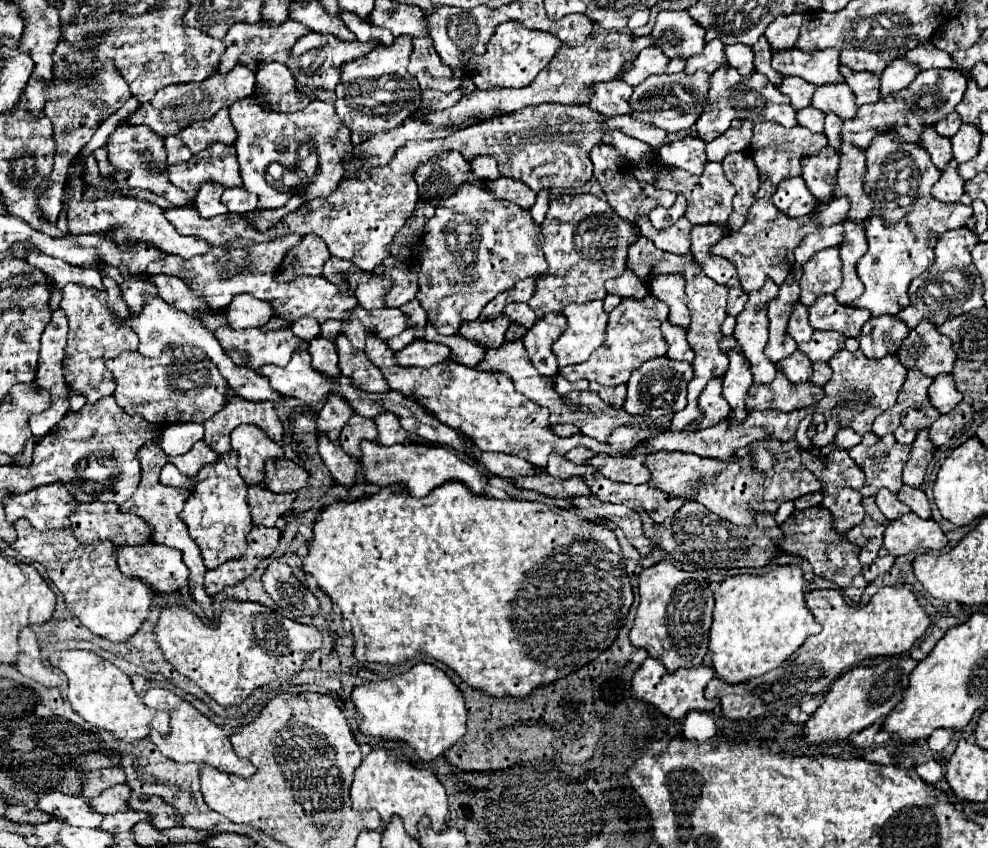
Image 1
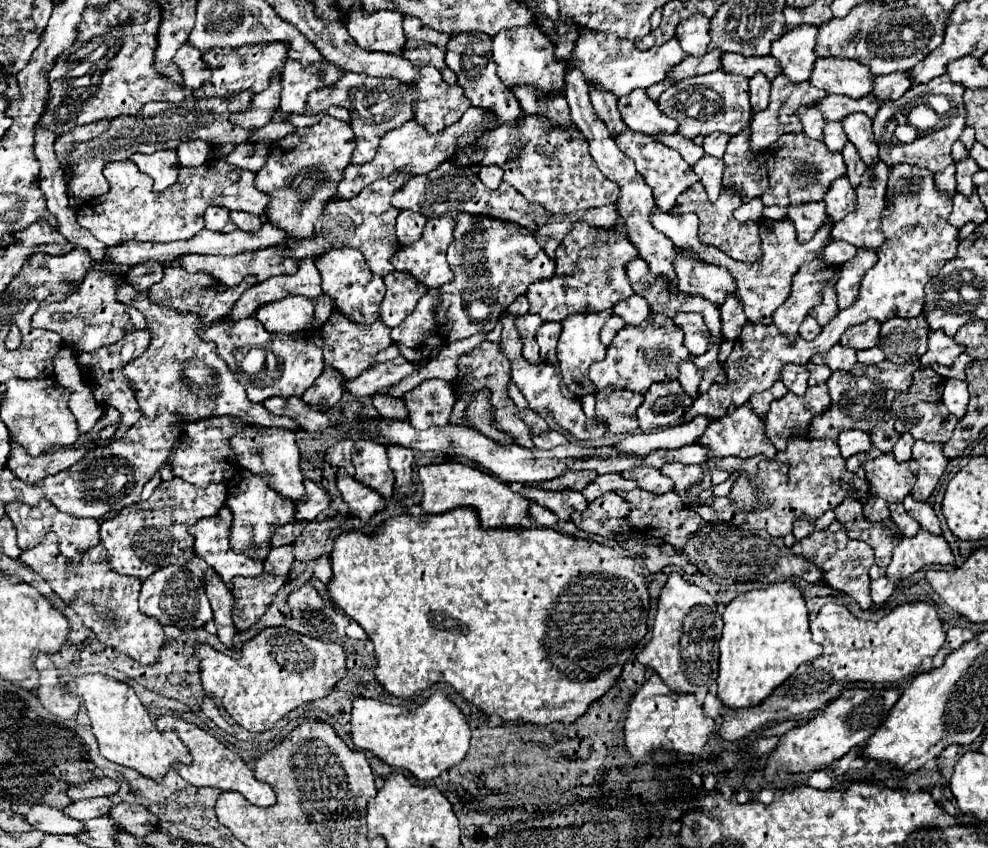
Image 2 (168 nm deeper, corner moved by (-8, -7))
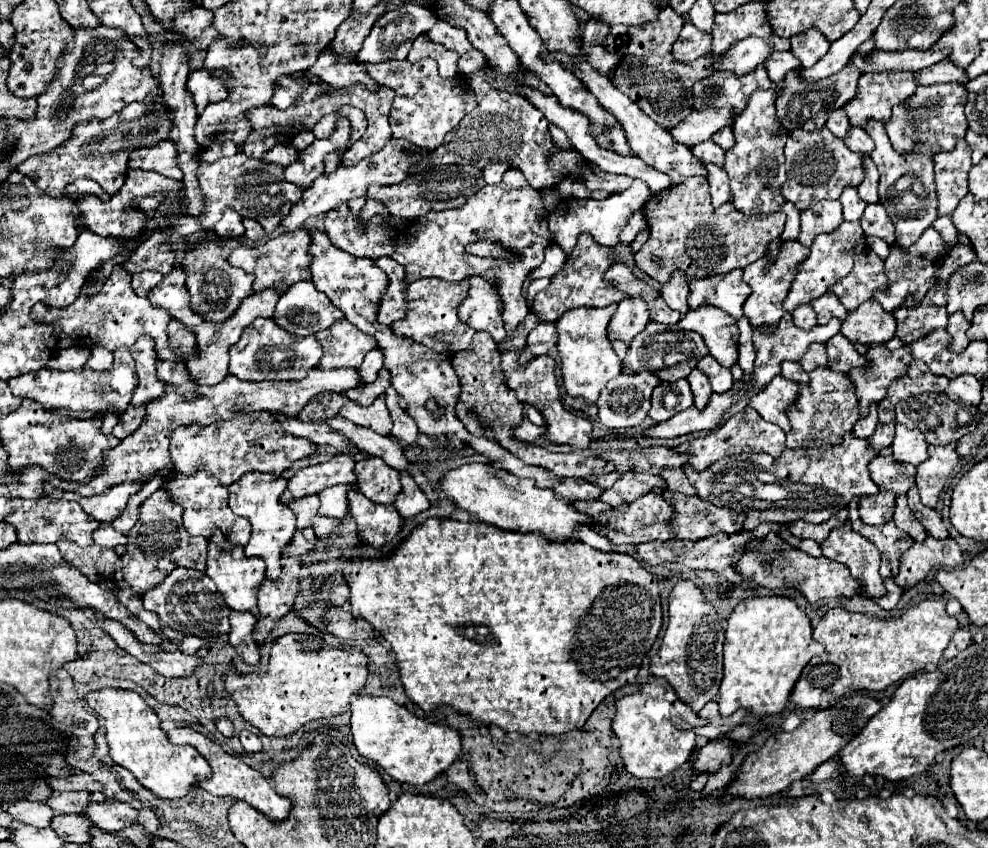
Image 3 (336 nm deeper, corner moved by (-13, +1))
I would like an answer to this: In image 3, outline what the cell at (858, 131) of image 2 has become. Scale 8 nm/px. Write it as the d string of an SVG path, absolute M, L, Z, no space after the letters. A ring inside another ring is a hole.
M870 120L866 130L870 132L872 140L876 142L876 148L870 154L870 158L874 160L874 164L878 166L878 172L880 172L880 188L878 188L880 204L886 208L890 220L896 226L898 246L902 248L902 252L908 252L906 248L910 248L922 236L922 232L928 226L932 226L932 222L938 218L938 196L936 196L932 156L914 154L914 152L908 152L908 154L896 152L888 140L884 126L874 124L874 120ZM902 176L910 176L910 184L896 184L896 180L900 180Z

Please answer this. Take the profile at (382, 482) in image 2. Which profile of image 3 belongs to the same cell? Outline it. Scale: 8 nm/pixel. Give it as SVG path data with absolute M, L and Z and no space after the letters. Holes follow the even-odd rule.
M366 458L362 462L356 462L354 474L358 478L356 484L360 492L376 504L390 506L402 492L400 474L390 470L390 466L378 458Z

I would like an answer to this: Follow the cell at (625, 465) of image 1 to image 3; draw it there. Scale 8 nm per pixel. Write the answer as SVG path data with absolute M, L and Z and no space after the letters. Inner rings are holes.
M670 468L668 472L662 474L662 478L666 480L668 490L672 490L672 492L682 492L682 494L690 494L690 496L696 494L696 488L688 482L688 476L682 468Z

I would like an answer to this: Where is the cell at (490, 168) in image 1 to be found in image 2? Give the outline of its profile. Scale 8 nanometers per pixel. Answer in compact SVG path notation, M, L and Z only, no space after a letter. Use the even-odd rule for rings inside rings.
M485 166L485 168L479 170L479 178L481 178L481 182L483 182L489 190L495 190L495 188L501 184L503 170L497 168L497 166Z

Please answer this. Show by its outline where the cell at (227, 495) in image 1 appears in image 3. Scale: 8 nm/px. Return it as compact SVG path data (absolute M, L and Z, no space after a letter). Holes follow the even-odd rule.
M214 536L214 544L208 544L208 566L206 574L216 582L220 594L228 602L228 606L236 612L252 612L258 618L258 606L256 606L256 594L262 586L266 566L264 560L258 558L246 558L242 548L230 548L230 552L222 552L222 536Z

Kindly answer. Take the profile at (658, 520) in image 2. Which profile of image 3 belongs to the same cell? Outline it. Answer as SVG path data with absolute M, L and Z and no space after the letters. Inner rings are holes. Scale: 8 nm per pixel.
M666 492L670 506L674 508L672 528L676 538L698 542L718 532L738 534L744 530L744 514L736 514L728 508L718 508L698 496L686 496L680 492Z

